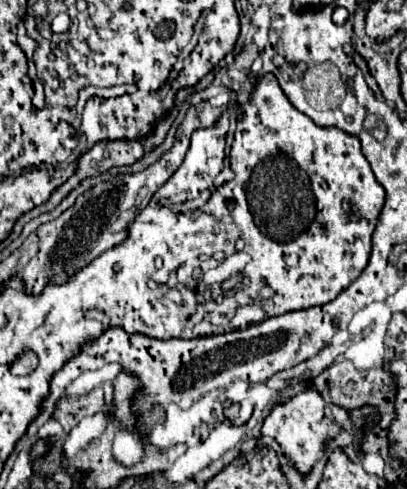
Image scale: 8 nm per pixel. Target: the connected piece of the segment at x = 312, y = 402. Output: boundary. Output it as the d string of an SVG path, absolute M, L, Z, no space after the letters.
M306 389L306 391L290 397L284 403L276 403L262 425L262 435L274 437L282 445L286 457L292 463L296 463L296 467L302 473L306 473L314 465L314 461L322 455L324 441L334 437L334 431L330 431L330 427L334 427L334 425L330 425L322 413L324 405L326 405L326 401L314 389Z

